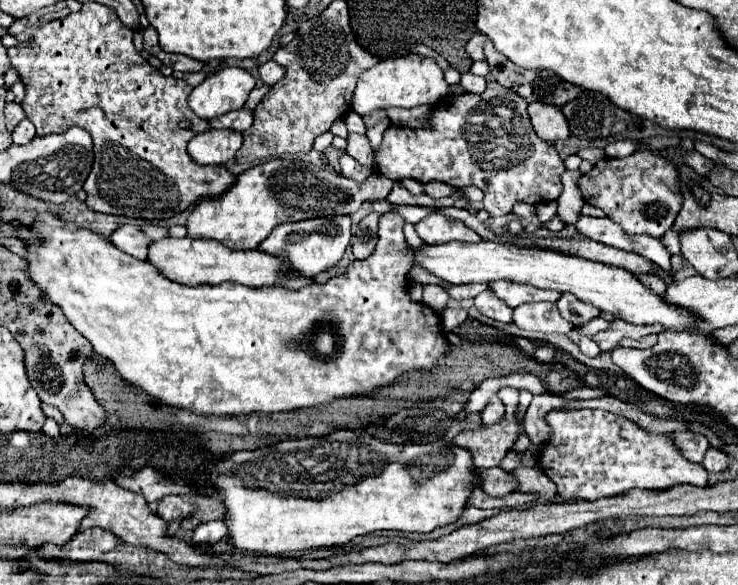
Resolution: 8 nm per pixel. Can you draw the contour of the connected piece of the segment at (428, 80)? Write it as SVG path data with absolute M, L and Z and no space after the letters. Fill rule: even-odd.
M407 54L401 58L383 60L359 76L353 94L353 110L359 116L367 116L373 110L385 110L393 106L417 108L417 106L439 102L443 96L447 96L447 90L449 86L443 80L443 70L435 64L433 58L421 54Z

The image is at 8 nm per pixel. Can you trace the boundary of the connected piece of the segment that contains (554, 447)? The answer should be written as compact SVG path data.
M551 410L545 416L551 436L541 444L537 466L557 484L563 500L599 500L631 488L665 490L675 484L707 486L707 470L689 462L669 434L643 432L635 422L605 410Z

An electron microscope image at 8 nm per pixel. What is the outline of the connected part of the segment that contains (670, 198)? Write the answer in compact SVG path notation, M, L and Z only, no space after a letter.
M635 152L625 158L603 158L579 180L585 202L599 206L625 232L663 236L671 230L681 206L677 168L671 160L653 152Z

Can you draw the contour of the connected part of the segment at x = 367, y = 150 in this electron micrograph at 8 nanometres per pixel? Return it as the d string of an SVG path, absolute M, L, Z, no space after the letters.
M349 134L347 138L347 154L351 154L361 166L369 168L375 172L375 152L367 140L367 136L359 136L359 134Z

